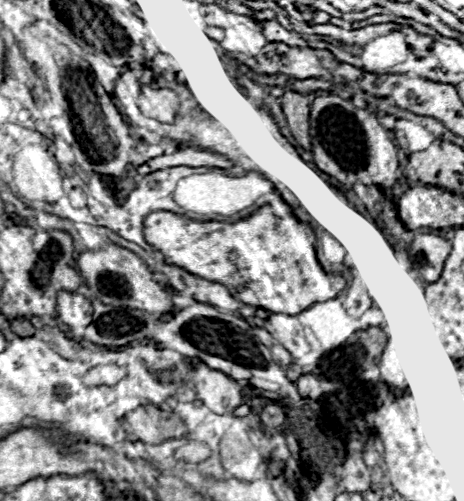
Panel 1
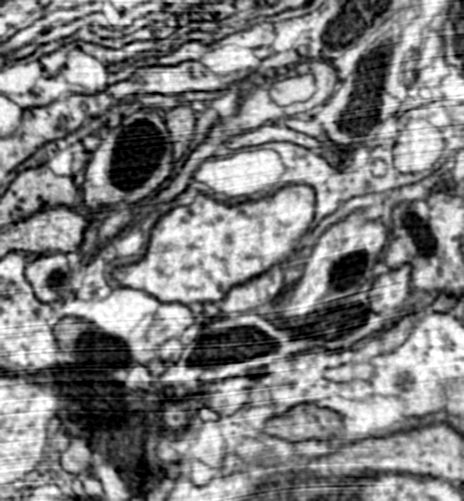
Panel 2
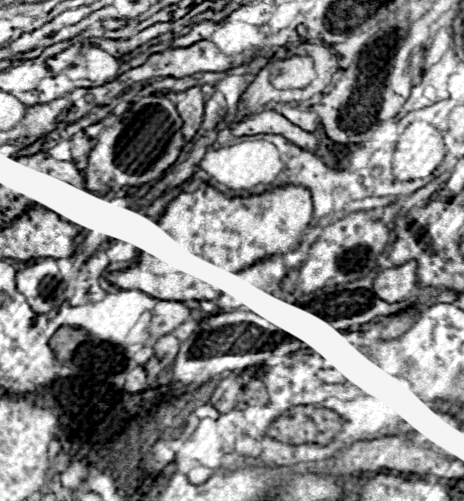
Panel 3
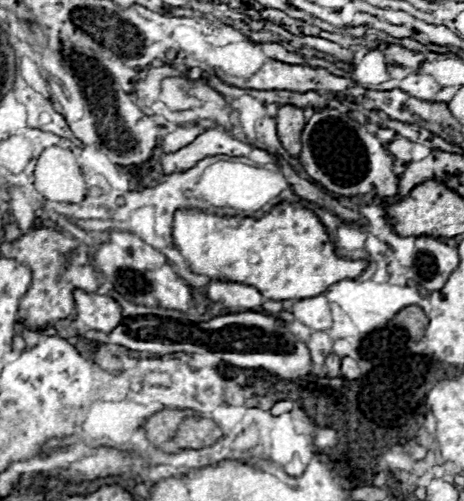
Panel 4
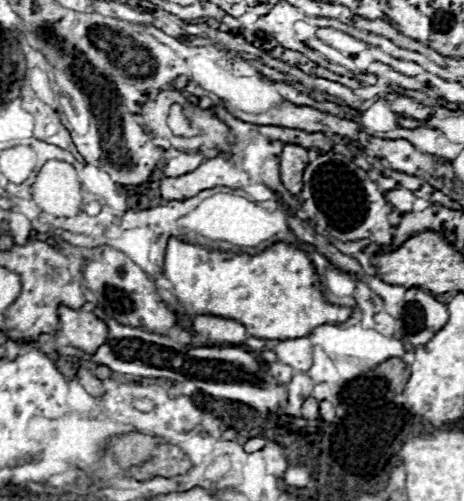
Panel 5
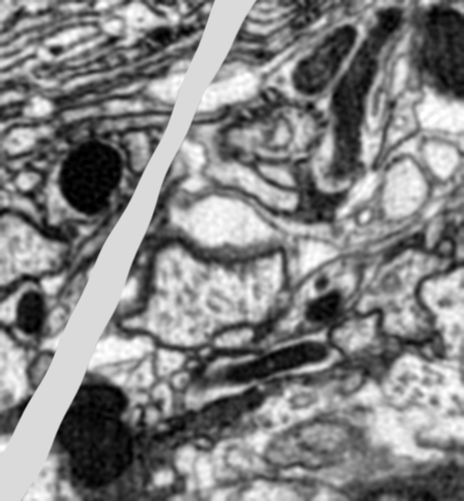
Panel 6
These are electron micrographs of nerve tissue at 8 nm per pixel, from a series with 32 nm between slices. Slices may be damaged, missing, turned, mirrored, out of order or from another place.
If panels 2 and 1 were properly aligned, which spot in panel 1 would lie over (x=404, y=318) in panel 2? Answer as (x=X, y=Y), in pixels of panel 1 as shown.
(x=61, y=337)

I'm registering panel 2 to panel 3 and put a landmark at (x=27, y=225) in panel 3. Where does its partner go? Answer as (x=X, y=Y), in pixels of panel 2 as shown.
(x=41, y=219)

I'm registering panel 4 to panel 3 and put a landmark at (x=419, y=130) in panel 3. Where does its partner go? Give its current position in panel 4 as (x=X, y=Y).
(x=58, y=156)

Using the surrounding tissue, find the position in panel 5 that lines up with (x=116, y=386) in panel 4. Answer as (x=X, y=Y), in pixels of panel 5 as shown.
(x=93, y=405)

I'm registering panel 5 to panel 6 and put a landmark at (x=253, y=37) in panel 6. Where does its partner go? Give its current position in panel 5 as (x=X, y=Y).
(x=193, y=21)

